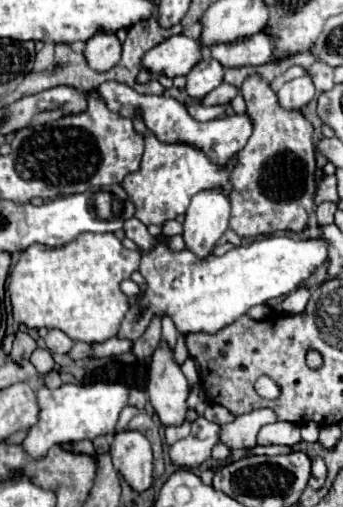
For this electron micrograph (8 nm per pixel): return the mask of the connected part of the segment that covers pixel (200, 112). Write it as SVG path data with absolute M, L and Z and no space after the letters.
M192 103L192 105L186 105L190 115L198 121L210 121L210 119L216 119L216 117L221 117L226 110L230 107L230 103L220 106L211 107L200 107L200 103Z

